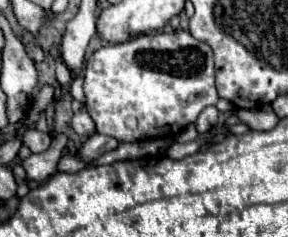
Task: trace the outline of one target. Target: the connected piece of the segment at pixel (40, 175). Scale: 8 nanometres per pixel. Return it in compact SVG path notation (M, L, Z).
M58 133L52 141L52 147L46 153L30 155L28 159L24 159L22 167L26 169L27 179L44 183L48 177L52 177L56 173L60 151L66 147L66 141L68 141L68 137L64 133Z

